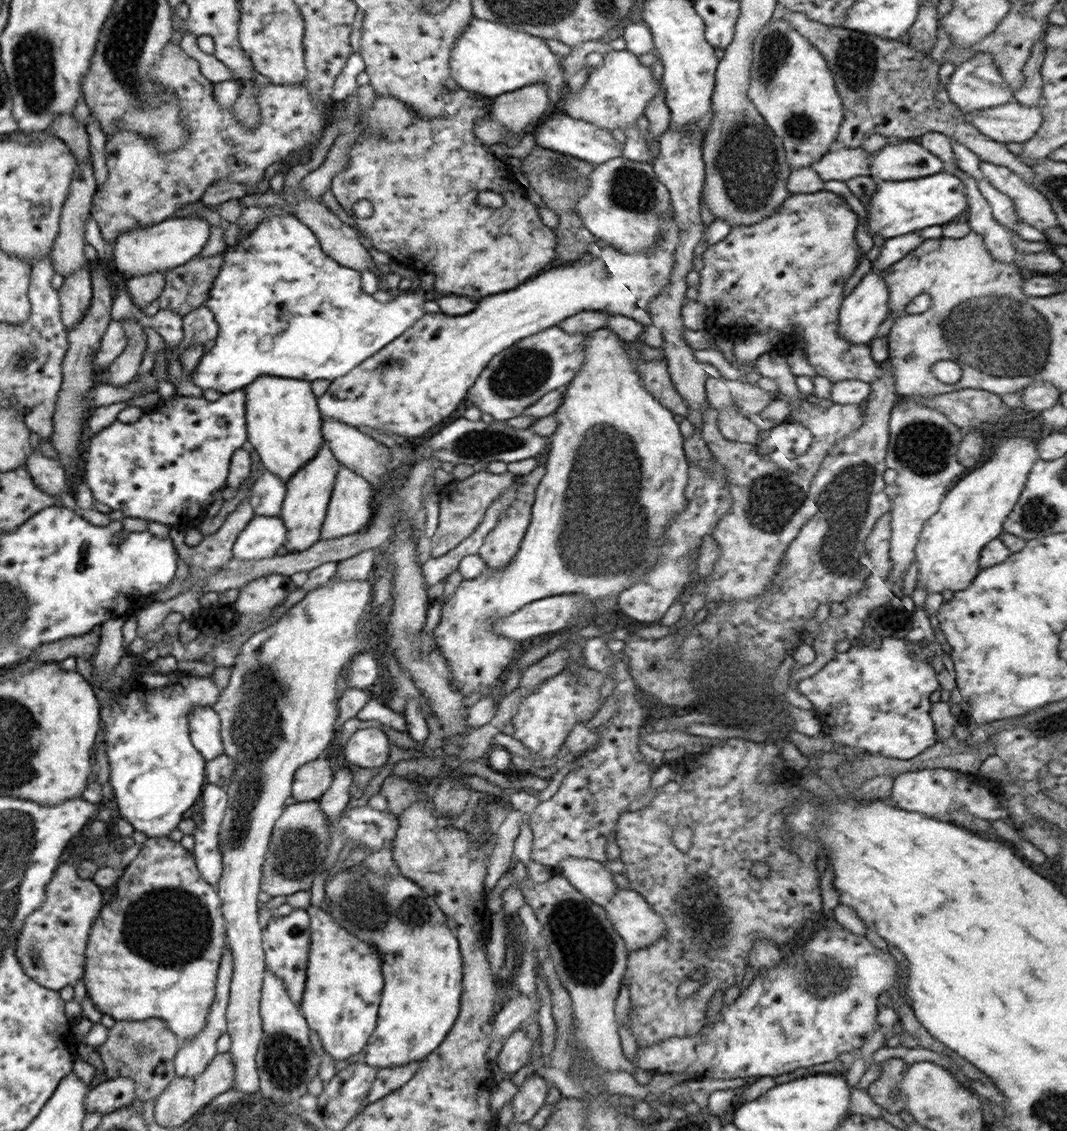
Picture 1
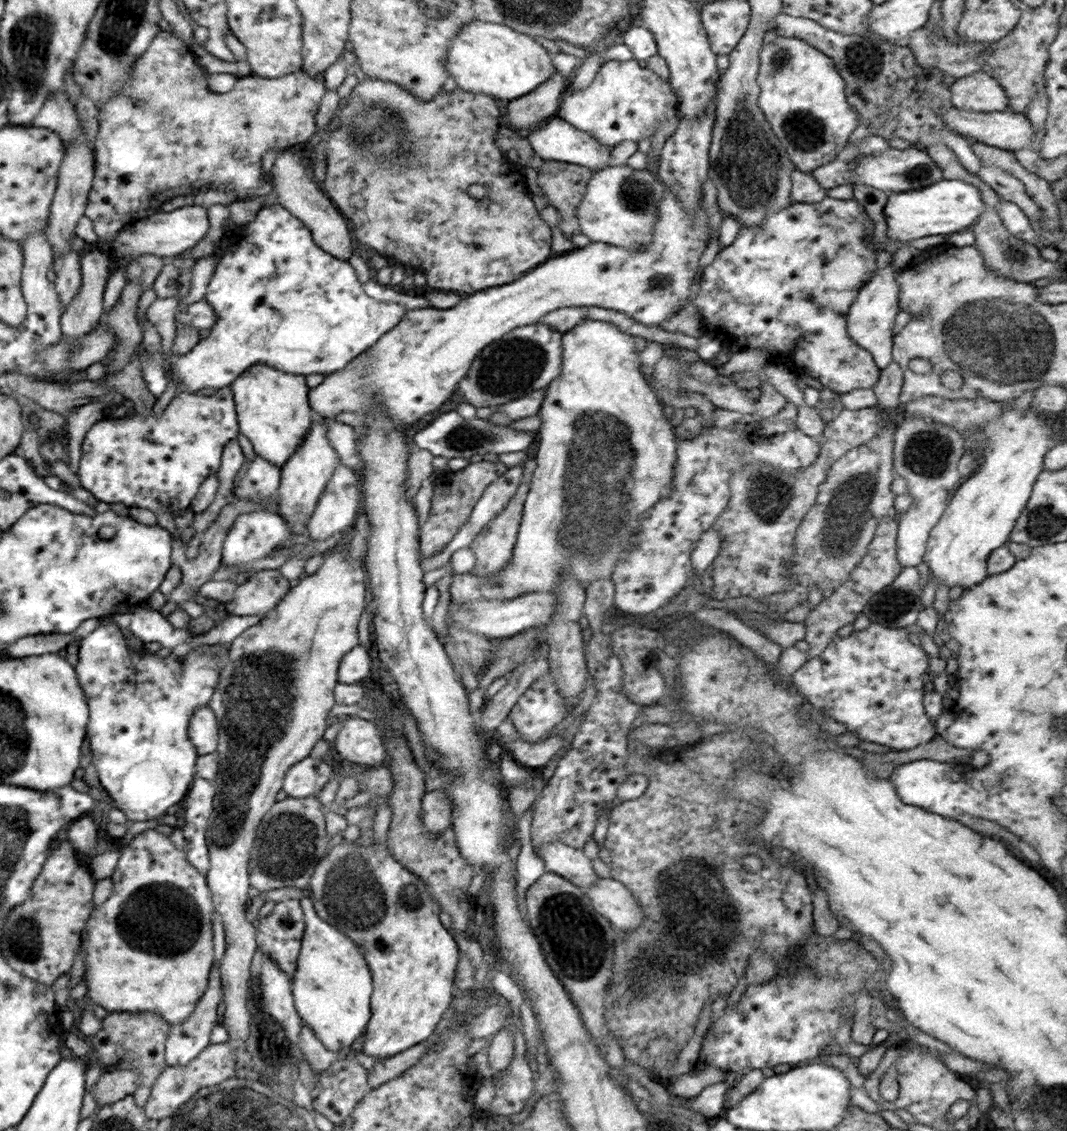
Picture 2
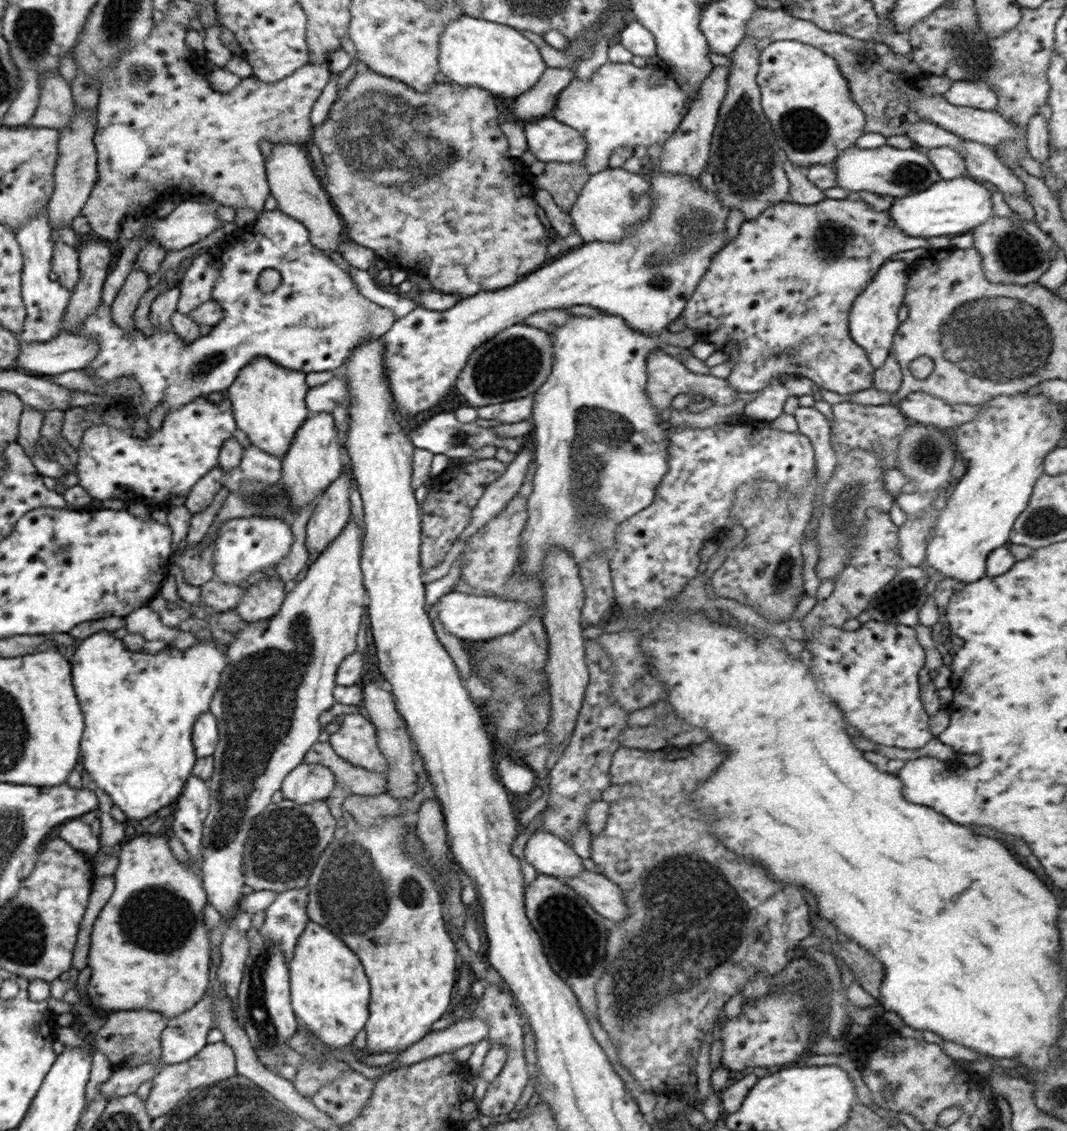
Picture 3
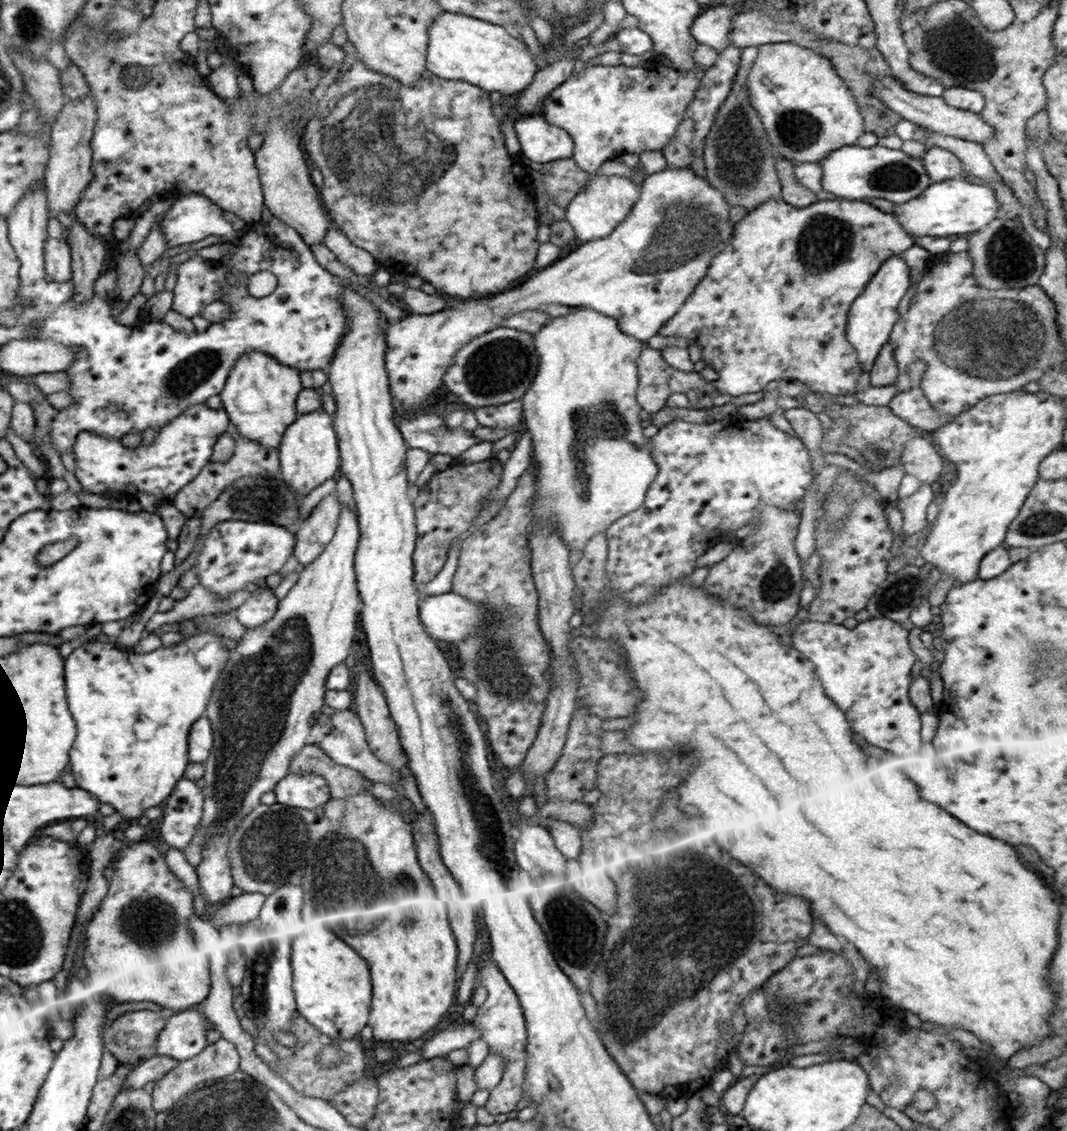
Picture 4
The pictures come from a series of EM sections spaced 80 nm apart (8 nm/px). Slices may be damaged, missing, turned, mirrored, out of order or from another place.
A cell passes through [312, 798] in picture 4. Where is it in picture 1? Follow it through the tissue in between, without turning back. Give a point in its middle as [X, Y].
[314, 779]

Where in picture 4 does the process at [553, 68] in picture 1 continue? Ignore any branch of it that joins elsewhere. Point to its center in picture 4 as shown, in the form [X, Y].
[464, 48]

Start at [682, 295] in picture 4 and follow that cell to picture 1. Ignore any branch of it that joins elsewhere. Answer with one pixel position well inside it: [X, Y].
[417, 381]

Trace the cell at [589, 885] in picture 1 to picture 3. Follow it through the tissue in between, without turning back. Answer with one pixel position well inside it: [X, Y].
[551, 856]

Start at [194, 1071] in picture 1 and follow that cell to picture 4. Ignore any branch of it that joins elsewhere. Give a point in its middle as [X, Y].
[185, 1036]

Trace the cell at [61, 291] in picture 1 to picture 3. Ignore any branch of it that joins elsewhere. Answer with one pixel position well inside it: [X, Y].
[65, 259]

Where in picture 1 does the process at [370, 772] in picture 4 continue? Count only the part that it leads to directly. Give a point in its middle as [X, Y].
[367, 748]

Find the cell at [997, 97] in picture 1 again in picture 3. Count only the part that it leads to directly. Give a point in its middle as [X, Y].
[978, 95]

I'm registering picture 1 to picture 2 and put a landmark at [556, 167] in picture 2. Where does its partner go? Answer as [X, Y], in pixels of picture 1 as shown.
[550, 160]

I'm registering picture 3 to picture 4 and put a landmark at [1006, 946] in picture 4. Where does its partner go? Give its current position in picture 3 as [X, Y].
[1001, 947]

